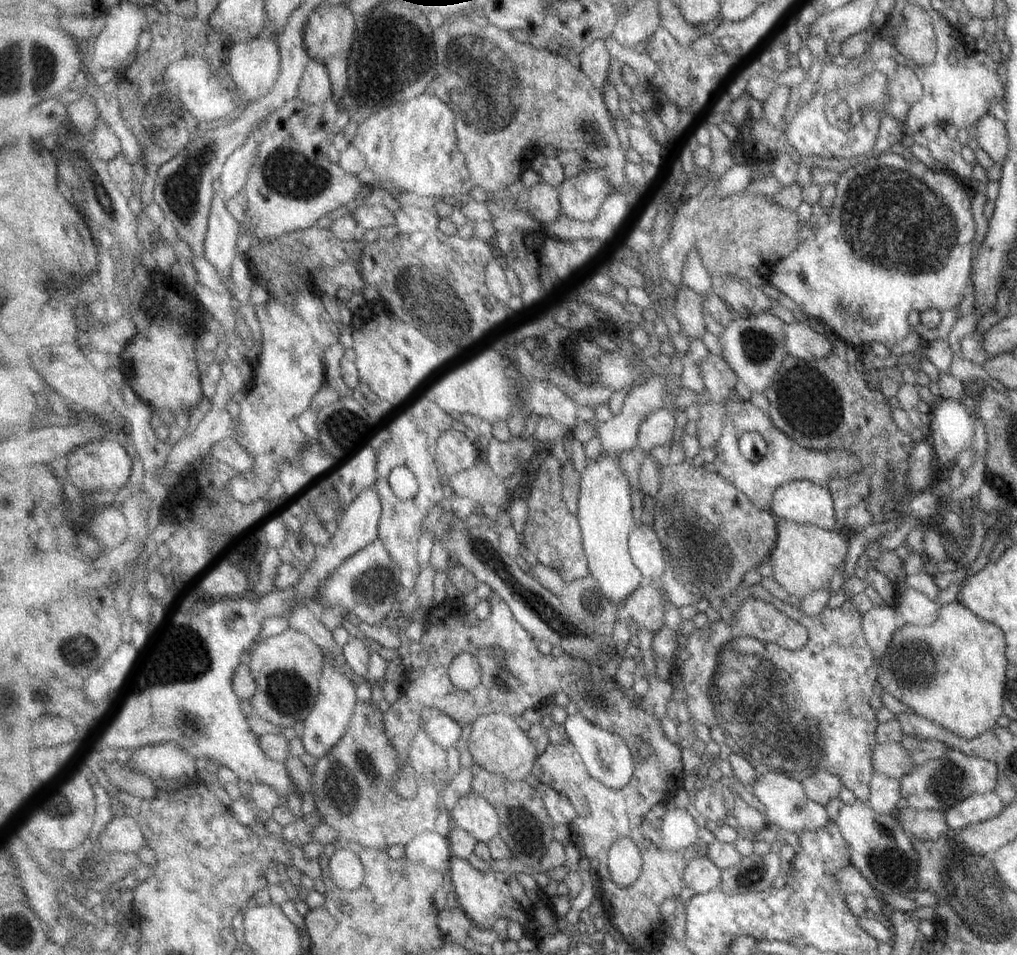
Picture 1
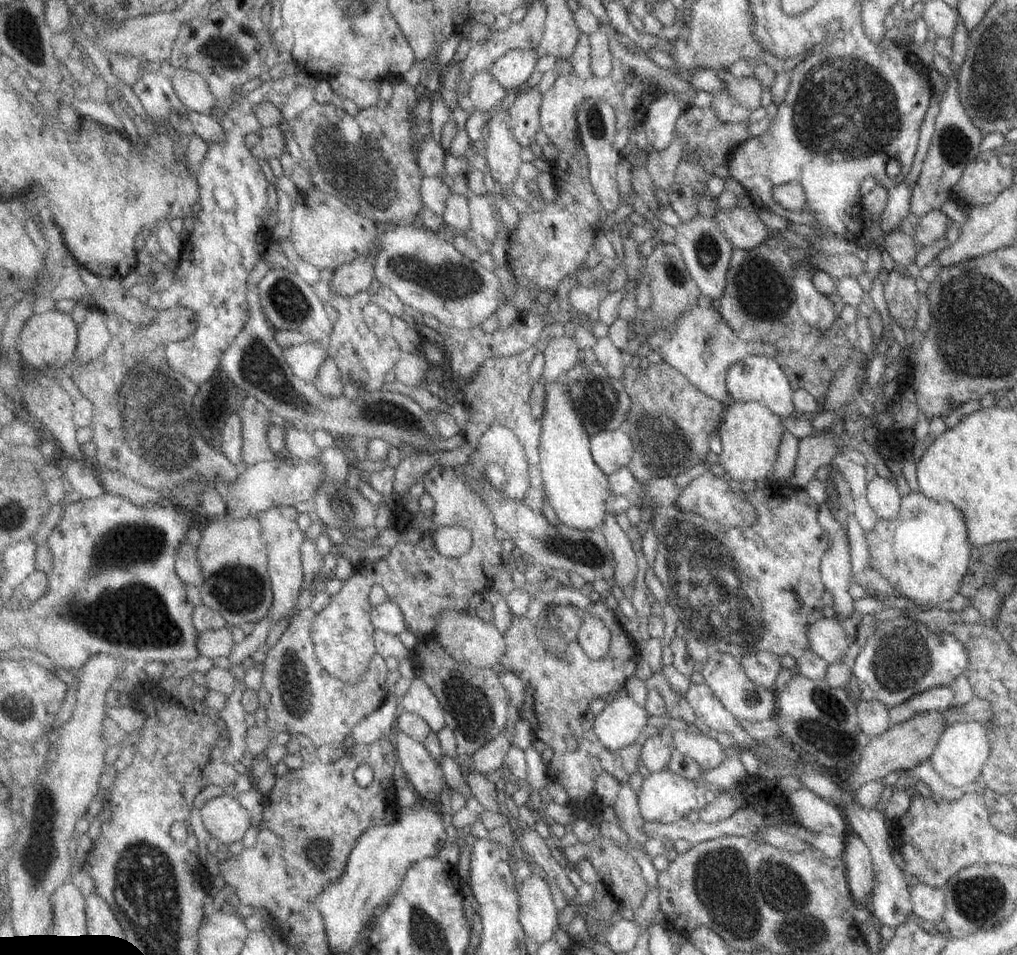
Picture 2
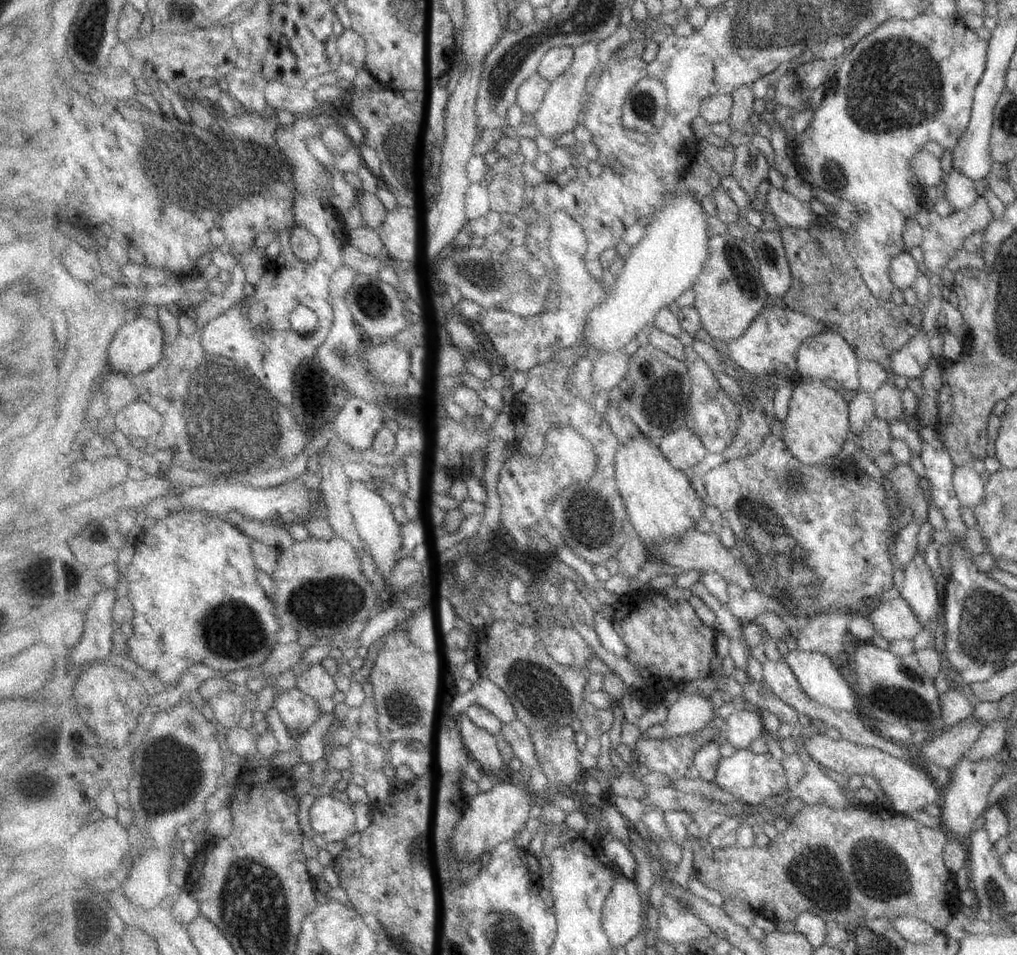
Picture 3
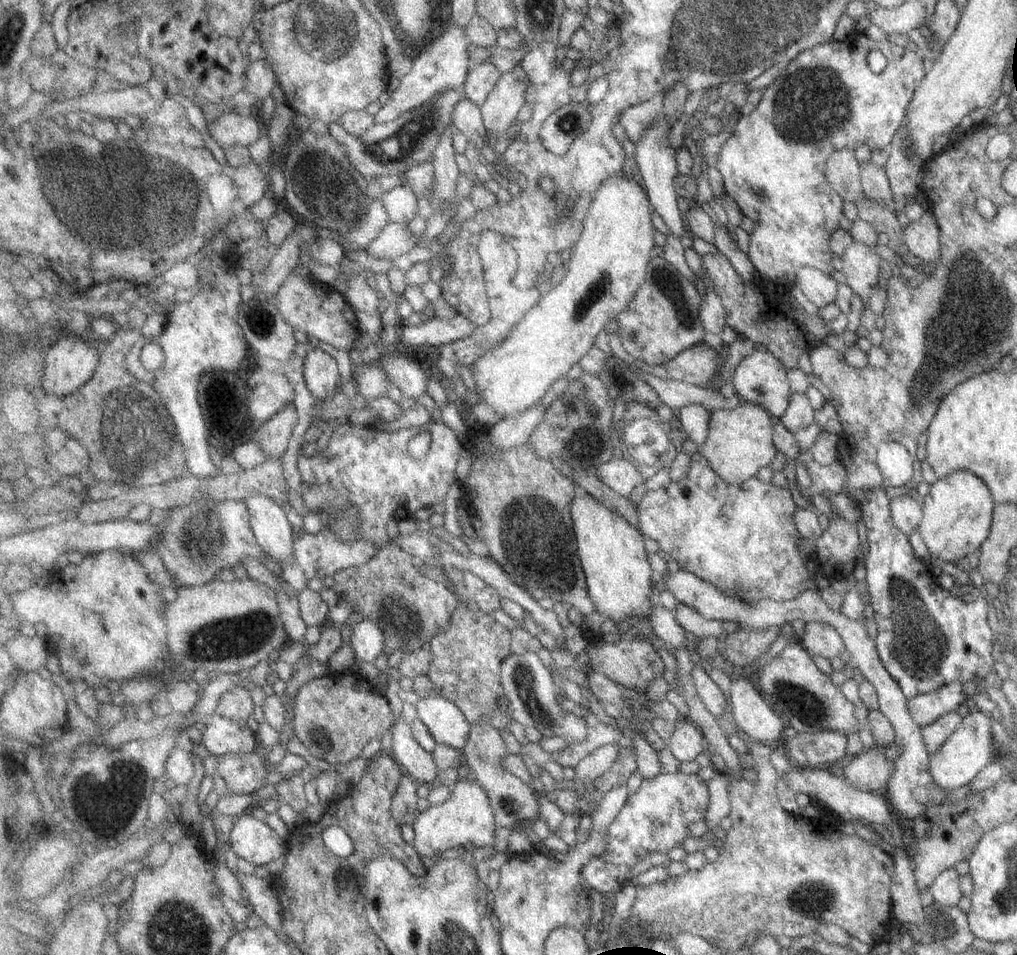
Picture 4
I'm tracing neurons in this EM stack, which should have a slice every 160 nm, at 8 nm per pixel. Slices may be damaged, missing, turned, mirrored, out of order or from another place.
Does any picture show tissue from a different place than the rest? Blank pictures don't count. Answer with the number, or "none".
none

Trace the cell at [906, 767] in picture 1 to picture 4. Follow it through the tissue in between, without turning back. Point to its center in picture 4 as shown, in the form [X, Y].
[821, 639]

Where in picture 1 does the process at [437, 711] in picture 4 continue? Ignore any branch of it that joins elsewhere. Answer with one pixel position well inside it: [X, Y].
[471, 814]

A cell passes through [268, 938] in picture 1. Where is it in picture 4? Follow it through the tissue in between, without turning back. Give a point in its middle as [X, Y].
[254, 841]

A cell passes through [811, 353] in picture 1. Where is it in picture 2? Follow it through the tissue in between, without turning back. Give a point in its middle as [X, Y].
[745, 228]

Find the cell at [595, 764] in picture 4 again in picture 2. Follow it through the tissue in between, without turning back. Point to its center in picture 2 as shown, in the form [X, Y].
[618, 726]

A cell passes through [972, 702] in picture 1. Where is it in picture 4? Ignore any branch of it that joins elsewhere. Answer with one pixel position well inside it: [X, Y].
[957, 515]

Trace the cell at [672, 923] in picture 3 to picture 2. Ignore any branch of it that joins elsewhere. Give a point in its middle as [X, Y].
[623, 936]

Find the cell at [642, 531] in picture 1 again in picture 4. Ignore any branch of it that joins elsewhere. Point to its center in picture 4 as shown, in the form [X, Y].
[621, 475]

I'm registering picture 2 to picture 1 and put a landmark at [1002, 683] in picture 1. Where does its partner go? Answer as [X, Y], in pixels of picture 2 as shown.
[959, 568]

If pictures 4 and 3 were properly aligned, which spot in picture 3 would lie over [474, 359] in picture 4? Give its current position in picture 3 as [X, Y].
[526, 335]

